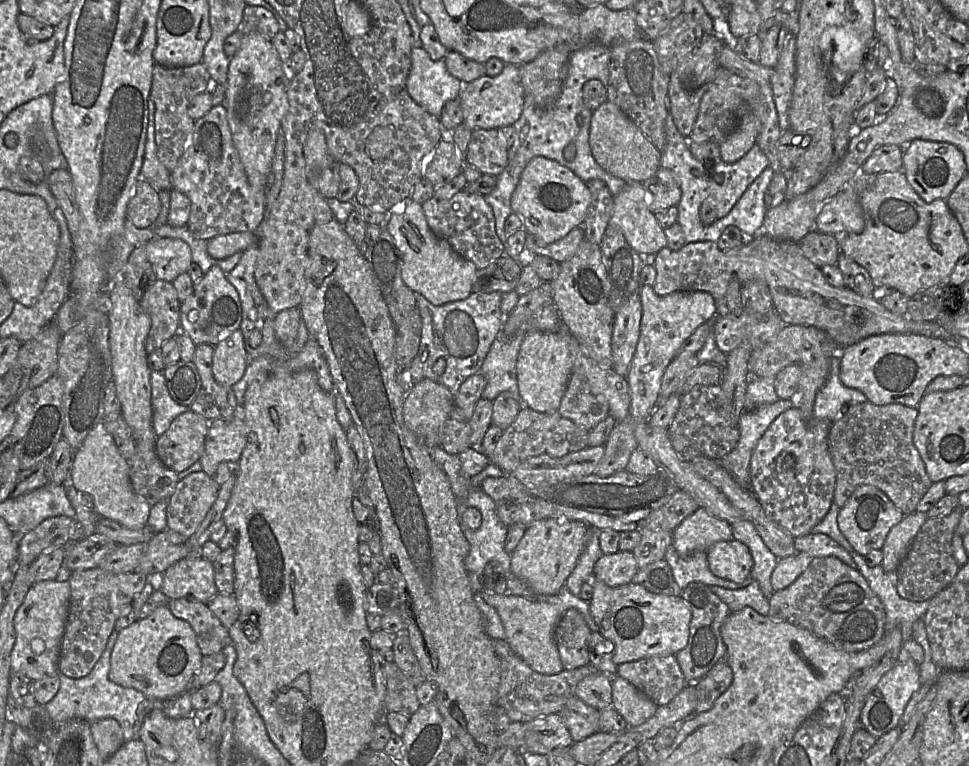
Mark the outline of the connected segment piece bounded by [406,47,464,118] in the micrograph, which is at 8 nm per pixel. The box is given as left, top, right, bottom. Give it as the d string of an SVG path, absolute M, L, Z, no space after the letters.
M419 47L411 51L406 87L417 104L440 118L445 103L459 98L464 83L448 72L444 58L434 61Z

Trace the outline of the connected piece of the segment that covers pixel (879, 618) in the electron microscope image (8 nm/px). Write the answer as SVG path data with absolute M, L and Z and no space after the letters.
M833 556L814 558L791 585L774 591L769 599L769 616L804 628L847 652L871 648L885 634L886 612L881 600L857 569Z

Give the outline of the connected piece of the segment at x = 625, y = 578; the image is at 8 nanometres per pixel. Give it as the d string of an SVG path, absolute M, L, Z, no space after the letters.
M618 551L603 554L594 565L593 575L610 587L619 587L631 583L638 570L633 552Z

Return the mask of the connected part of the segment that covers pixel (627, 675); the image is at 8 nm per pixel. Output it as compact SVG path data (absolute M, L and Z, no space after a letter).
M675 655L623 663L618 666L617 675L629 681L658 706L670 703L686 686Z

